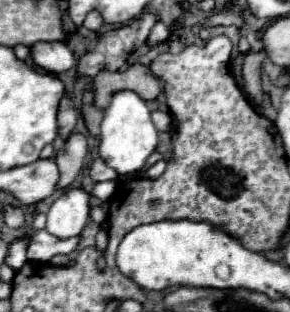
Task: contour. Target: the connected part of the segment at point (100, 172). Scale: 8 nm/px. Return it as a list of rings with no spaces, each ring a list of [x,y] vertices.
[[[101,159],[93,161],[89,175],[91,175],[91,179],[93,179],[93,181],[119,181],[117,171],[113,171],[111,167],[107,167]]]

